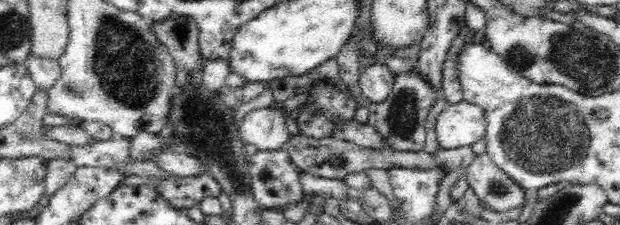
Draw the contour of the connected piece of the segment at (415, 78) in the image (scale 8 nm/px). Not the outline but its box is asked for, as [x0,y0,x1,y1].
[367,63,443,152]

